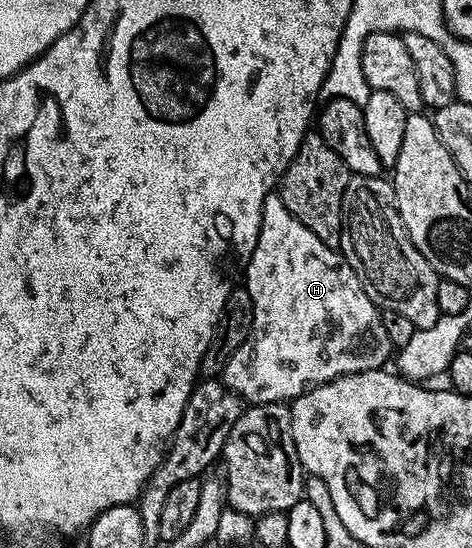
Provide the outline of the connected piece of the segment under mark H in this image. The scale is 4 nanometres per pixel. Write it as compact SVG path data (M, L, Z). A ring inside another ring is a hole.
M278 194L268 196L262 206L262 226L258 234L258 242L254 246L254 254L248 260L246 280L247 276L246 287L254 302L254 322L250 326L250 334L246 338L246 342L242 342L242 346L238 346L238 350L234 350L230 362L224 368L222 383L229 392L235 392L241 400L249 405L291 402L297 396L301 396L303 392L309 392L317 384L325 384L346 374L358 374L375 368L383 369L387 365L384 364L387 360L389 363L394 349L390 338L386 338L386 326L382 326L381 309L376 301L370 299L366 290L362 290L362 282L358 282L358 274L354 274L354 270L346 263L343 255L337 249L326 246L326 242L322 242L322 238L318 238L318 234L310 234L310 230L306 230L306 226L302 226L302 222L298 222L298 218L294 218L294 214L290 214L290 210L286 210L282 198Z

